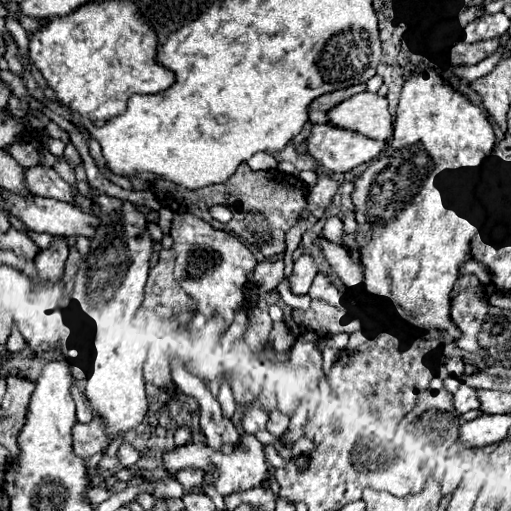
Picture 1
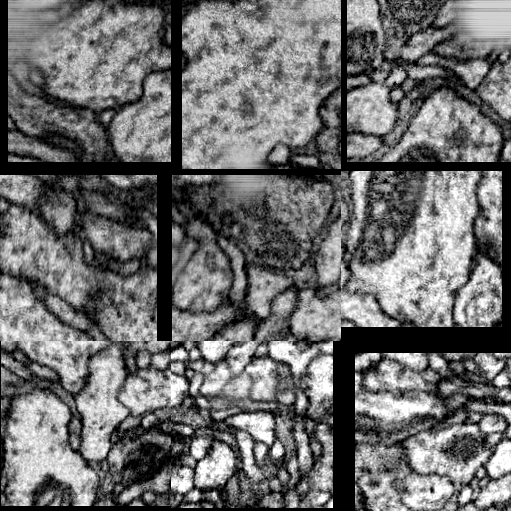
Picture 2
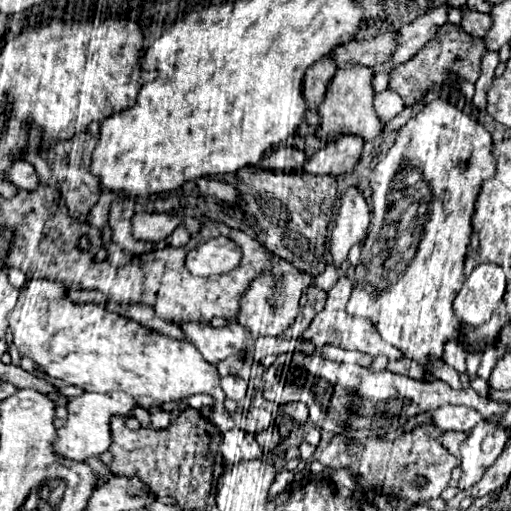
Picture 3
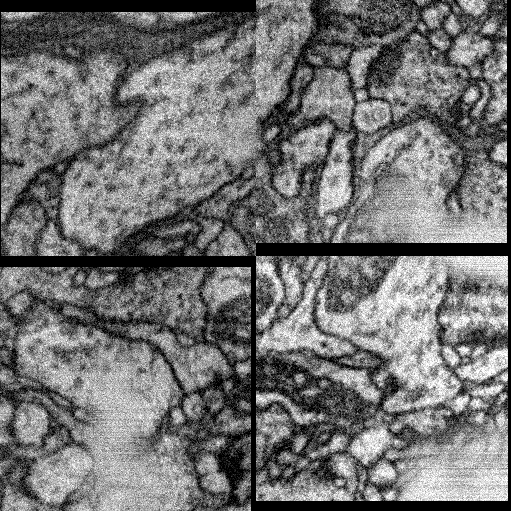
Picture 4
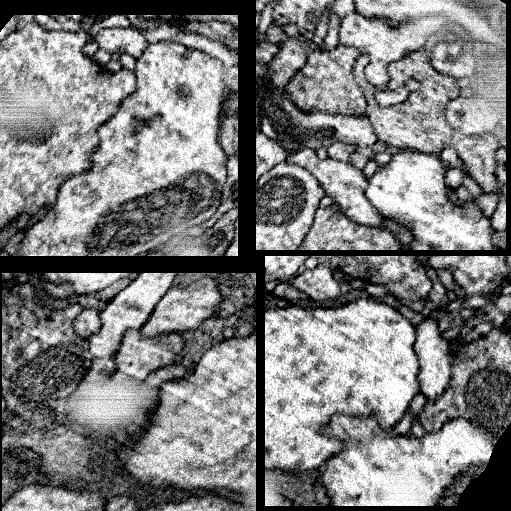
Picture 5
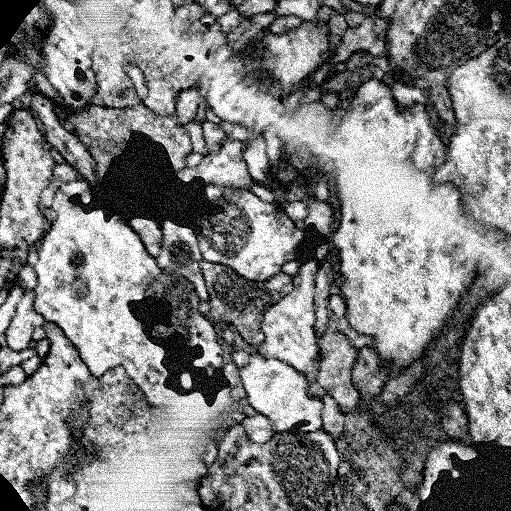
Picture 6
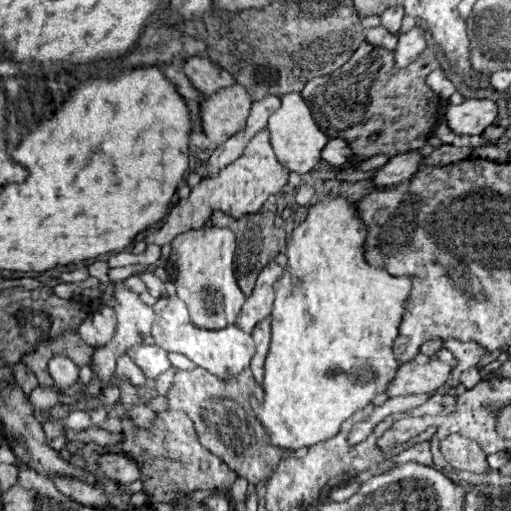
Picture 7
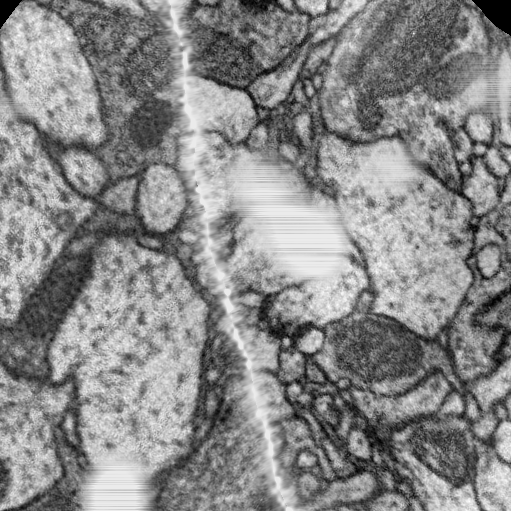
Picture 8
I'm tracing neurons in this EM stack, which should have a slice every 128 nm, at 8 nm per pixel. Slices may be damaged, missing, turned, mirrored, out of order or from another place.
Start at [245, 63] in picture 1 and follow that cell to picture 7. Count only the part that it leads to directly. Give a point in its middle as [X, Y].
[99, 179]

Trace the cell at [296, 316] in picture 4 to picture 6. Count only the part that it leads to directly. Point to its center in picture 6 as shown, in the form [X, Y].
[180, 254]

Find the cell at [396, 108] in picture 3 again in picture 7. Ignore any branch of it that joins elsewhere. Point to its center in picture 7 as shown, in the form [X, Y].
[336, 153]

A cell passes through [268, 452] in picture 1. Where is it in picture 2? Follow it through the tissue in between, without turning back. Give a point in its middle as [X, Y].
[261, 452]

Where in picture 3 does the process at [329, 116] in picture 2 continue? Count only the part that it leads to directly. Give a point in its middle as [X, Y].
[317, 78]

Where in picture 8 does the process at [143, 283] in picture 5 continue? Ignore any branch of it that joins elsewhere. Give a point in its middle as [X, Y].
[207, 106]

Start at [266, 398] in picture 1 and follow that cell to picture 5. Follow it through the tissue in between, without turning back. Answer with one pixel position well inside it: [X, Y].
[338, 150]

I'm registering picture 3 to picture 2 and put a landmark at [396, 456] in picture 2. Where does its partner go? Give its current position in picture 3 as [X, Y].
[381, 442]

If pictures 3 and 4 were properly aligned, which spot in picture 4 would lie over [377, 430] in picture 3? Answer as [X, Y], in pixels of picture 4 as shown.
[367, 418]

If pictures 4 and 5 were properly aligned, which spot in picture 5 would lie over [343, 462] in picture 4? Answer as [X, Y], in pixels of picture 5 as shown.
[274, 5]

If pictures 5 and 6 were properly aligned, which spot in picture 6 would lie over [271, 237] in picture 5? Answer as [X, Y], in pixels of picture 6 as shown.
[262, 240]

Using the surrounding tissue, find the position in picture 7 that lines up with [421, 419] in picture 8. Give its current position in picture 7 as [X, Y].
[208, 480]

